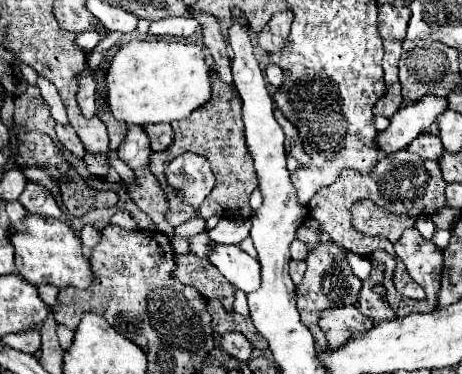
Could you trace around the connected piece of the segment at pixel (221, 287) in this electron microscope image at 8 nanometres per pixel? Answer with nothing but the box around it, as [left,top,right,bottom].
[173,253,237,313]

